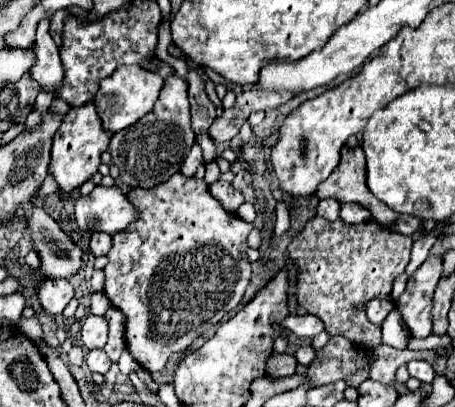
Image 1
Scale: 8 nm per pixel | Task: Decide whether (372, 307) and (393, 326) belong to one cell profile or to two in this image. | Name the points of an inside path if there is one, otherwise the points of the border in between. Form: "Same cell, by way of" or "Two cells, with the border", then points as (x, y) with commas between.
Two cells, with the border (381, 326), (382, 322), (384, 321), (384, 318), (386, 318), (386, 316), (388, 316), (388, 314), (395, 309)

